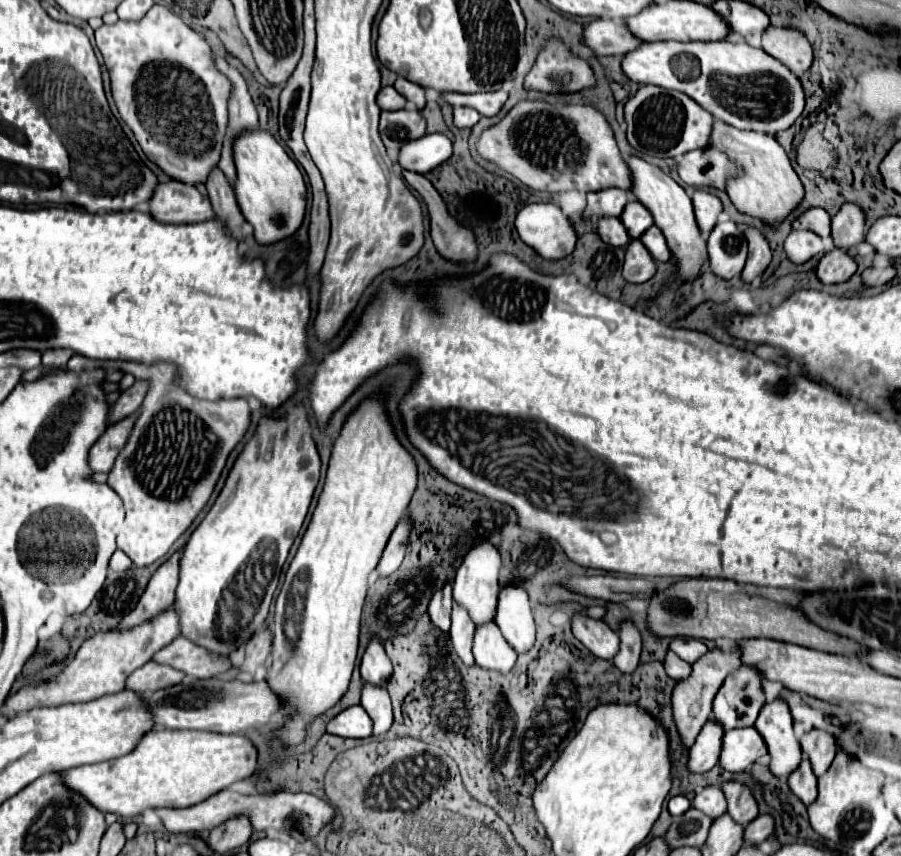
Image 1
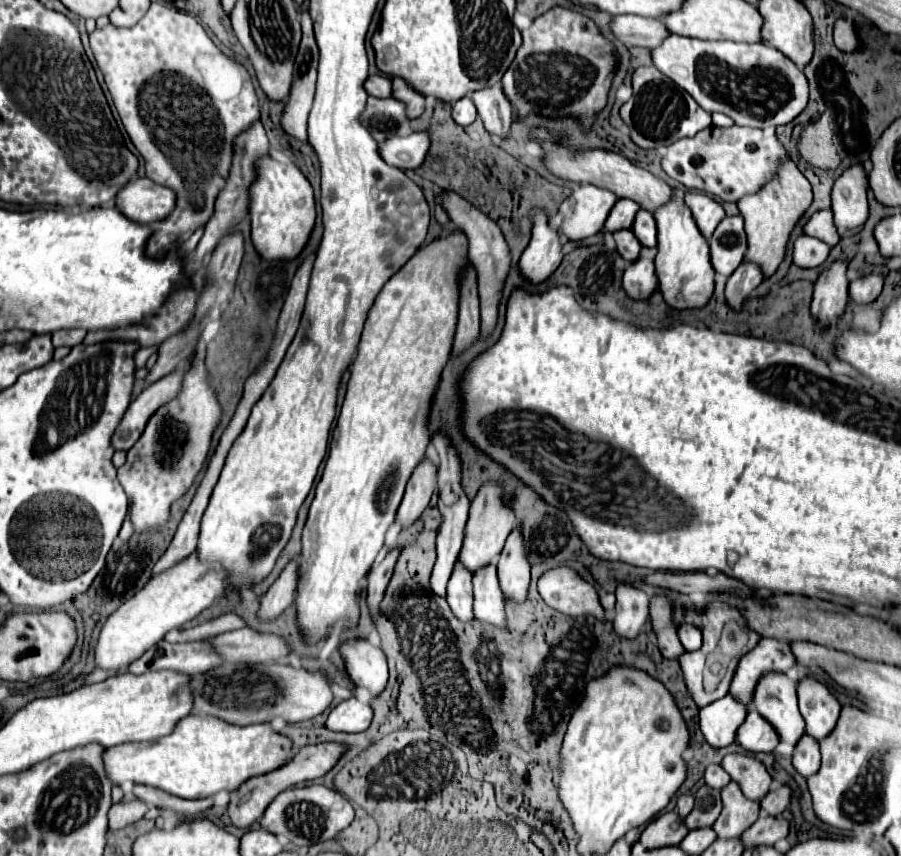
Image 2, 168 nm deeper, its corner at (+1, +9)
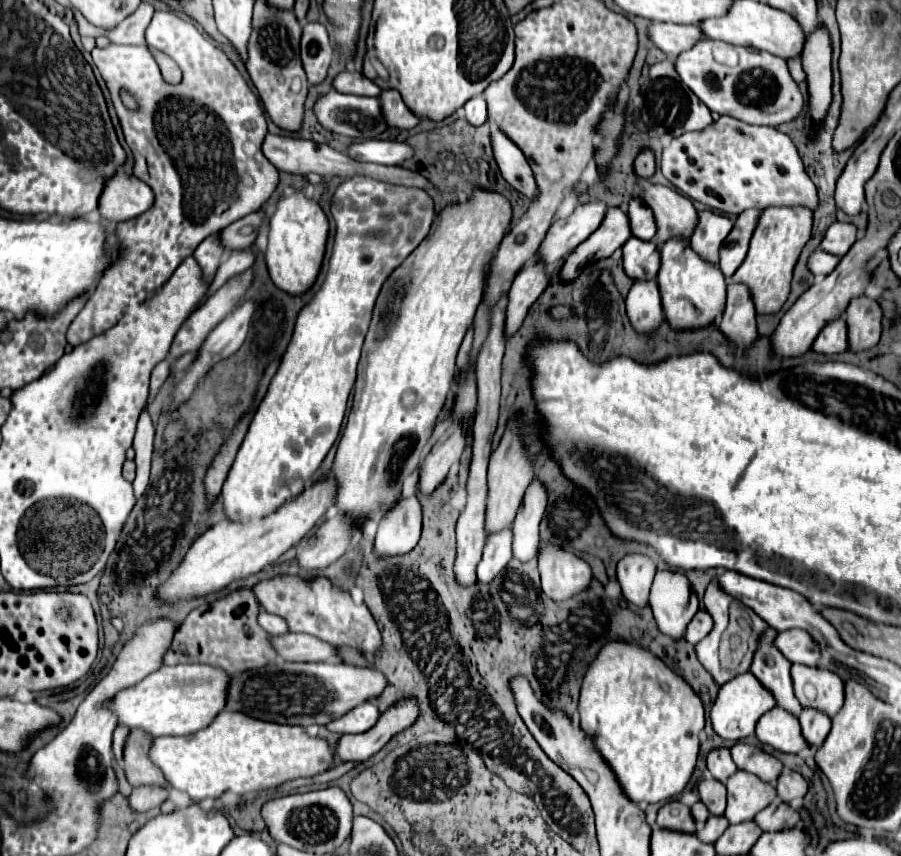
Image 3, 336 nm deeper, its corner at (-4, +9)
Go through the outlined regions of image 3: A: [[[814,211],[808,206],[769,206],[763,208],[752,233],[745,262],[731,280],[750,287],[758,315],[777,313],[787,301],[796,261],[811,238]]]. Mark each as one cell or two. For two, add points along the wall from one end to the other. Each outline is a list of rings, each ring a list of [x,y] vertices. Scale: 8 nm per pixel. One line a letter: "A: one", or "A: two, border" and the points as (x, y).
A: one

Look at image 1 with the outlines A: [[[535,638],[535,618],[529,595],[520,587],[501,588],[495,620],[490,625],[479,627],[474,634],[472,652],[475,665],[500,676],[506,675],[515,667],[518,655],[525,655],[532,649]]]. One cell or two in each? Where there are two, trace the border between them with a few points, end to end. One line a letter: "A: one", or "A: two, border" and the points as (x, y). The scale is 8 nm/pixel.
A: two, border (494, 621), (507, 644), (517, 655)

